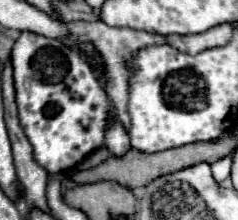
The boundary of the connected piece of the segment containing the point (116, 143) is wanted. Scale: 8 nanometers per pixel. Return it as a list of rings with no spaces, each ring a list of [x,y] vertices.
[[[113,118],[113,126],[107,130],[105,148],[107,148],[111,154],[115,154],[115,156],[121,156],[123,152],[129,150],[129,134],[127,134],[127,130],[123,128],[123,124],[119,124],[117,118]]]

